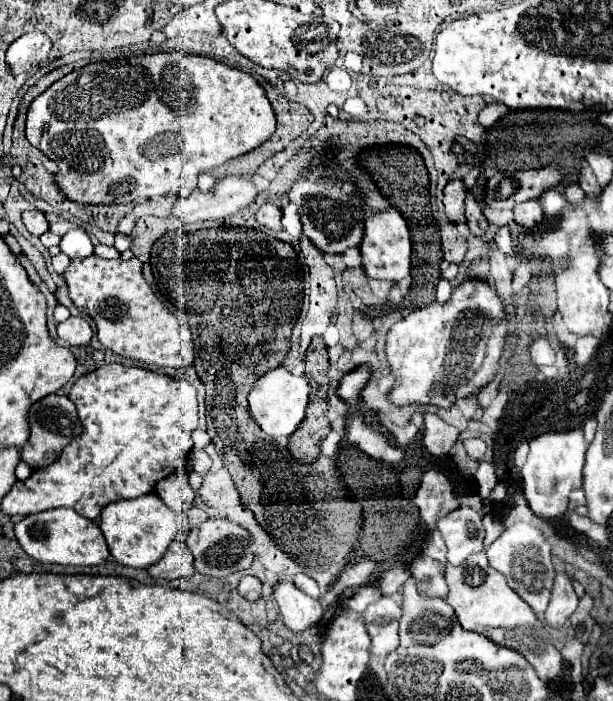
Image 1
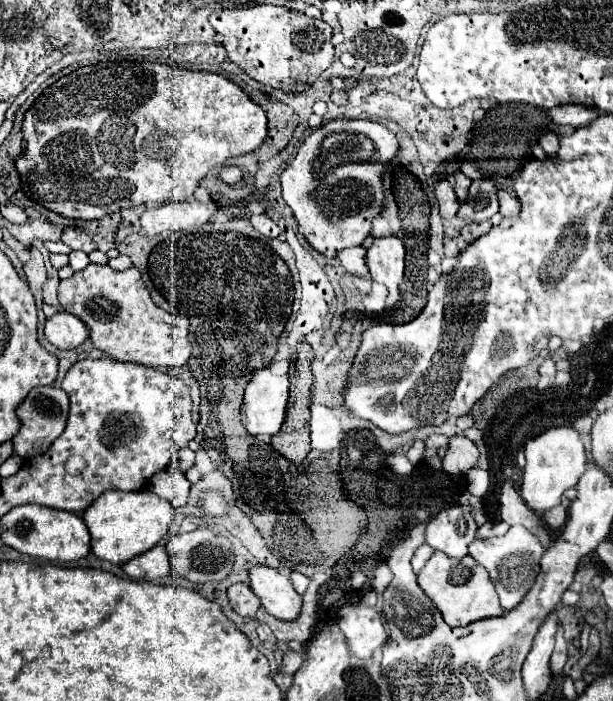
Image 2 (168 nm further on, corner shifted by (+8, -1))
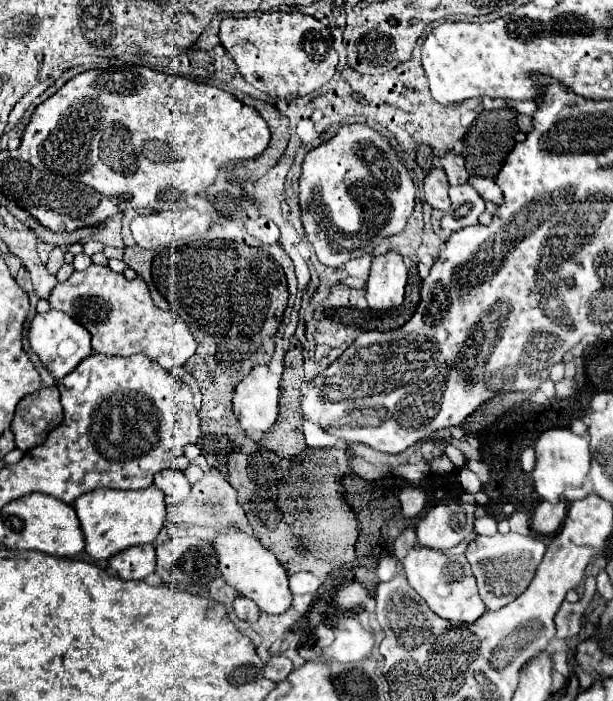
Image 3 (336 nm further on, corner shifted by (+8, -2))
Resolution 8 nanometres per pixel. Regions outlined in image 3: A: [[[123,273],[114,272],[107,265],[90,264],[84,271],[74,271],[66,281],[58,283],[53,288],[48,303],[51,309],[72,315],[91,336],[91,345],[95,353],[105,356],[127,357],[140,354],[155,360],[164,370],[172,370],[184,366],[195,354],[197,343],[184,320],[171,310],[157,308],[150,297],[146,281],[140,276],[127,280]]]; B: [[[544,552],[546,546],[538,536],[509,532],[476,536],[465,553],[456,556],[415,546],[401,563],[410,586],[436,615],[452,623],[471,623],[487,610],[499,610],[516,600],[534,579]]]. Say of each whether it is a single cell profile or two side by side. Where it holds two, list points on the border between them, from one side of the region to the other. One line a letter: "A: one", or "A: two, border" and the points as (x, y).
A: one
B: two, border (465, 553), (471, 572), (475, 577), (479, 596), (487, 609)

